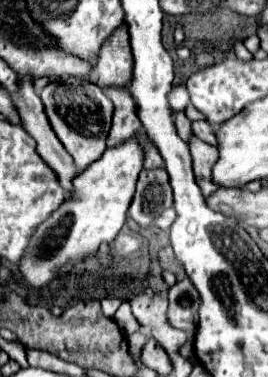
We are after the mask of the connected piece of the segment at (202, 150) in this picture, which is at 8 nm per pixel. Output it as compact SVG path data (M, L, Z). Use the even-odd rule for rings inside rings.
M192 137L192 143L188 147L190 147L190 155L192 155L196 183L202 189L202 193L208 197L210 193L214 193L218 189L218 185L212 185L212 175L210 175L210 167L218 159L218 149L210 143L200 141L198 137Z

